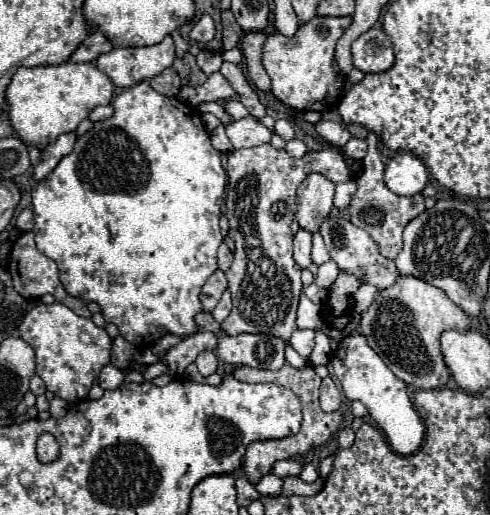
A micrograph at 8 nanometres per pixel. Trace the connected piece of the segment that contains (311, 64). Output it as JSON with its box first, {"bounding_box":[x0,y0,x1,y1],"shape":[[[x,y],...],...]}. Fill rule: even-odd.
{"bounding_box":[263,17,351,113],"shape":[[[313,17],[301,25],[293,39],[273,33],[263,47],[263,65],[273,81],[271,93],[287,107],[299,111],[325,113],[339,105],[345,93],[345,77],[335,59],[335,45],[343,31],[351,25],[351,17]]]}

